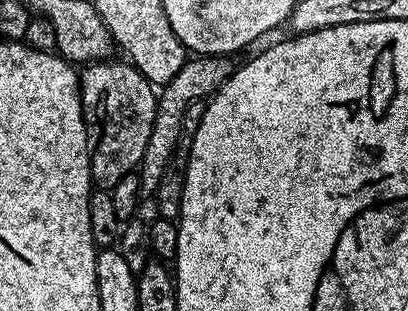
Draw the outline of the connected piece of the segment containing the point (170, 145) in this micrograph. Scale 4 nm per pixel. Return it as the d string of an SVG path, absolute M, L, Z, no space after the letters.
M196 55L188 59L187 63L181 66L181 70L177 70L177 74L168 84L162 85L155 105L153 134L149 134L149 146L145 146L145 154L137 169L140 197L154 197L155 191L161 186L161 178L165 178L165 166L169 166L171 156L175 153L175 145L180 139L185 110L190 104L206 101L218 92L220 86L231 76L231 62L226 56Z

